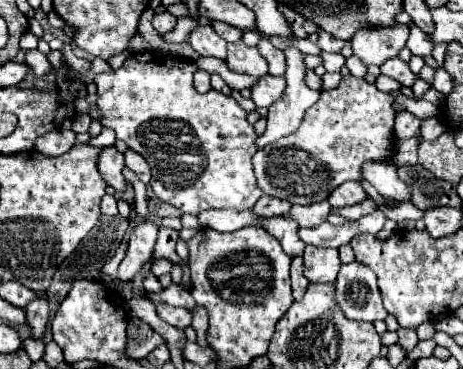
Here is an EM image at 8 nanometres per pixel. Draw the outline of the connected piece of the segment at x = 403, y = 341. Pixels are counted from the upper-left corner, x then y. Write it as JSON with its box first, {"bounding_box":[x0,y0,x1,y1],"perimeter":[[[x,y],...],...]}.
{"bounding_box":[396,327,418,351],"perimeter":[[[400,327],[398,331],[396,331],[398,335],[400,335],[400,339],[398,339],[398,343],[404,347],[404,351],[410,351],[410,349],[414,349],[414,345],[418,343],[418,335],[416,335],[416,329],[404,329],[404,327]]]}

